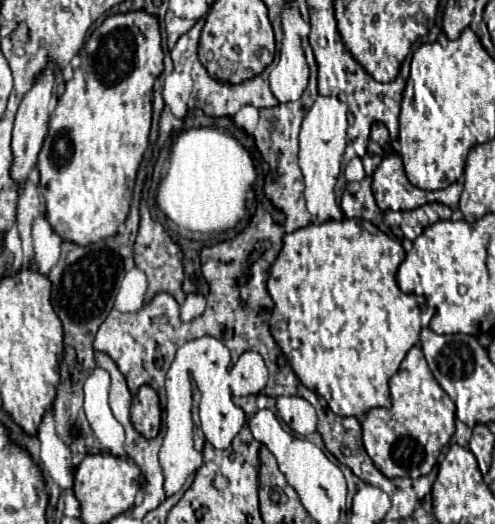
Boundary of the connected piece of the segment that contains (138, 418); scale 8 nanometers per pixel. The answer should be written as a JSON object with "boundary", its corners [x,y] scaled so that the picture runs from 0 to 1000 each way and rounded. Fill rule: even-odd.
{"boundary":[[[285,737],[265,775],[265,805],[289,836],[313,836],[325,809],[321,756],[305,737]]]}

